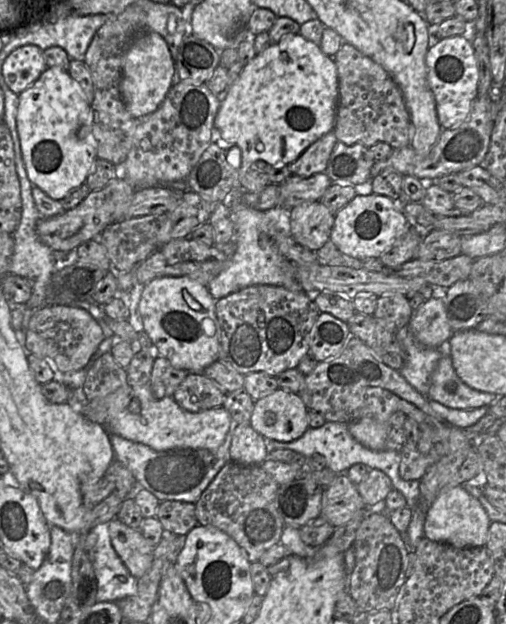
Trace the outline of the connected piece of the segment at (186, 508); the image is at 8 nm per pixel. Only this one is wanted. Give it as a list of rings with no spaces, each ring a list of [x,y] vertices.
[[[161,501],[156,516],[167,534],[182,538],[198,525],[195,504],[179,501]]]

